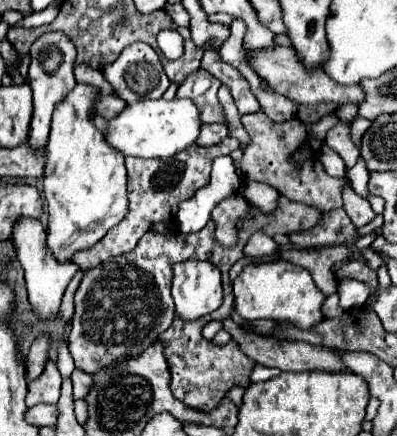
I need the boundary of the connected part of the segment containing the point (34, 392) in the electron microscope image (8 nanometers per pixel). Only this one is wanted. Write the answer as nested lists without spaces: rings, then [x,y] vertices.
[[[49,361],[41,377],[29,381],[27,407],[35,407],[37,403],[57,403],[59,395],[61,395],[61,373],[57,365]]]

